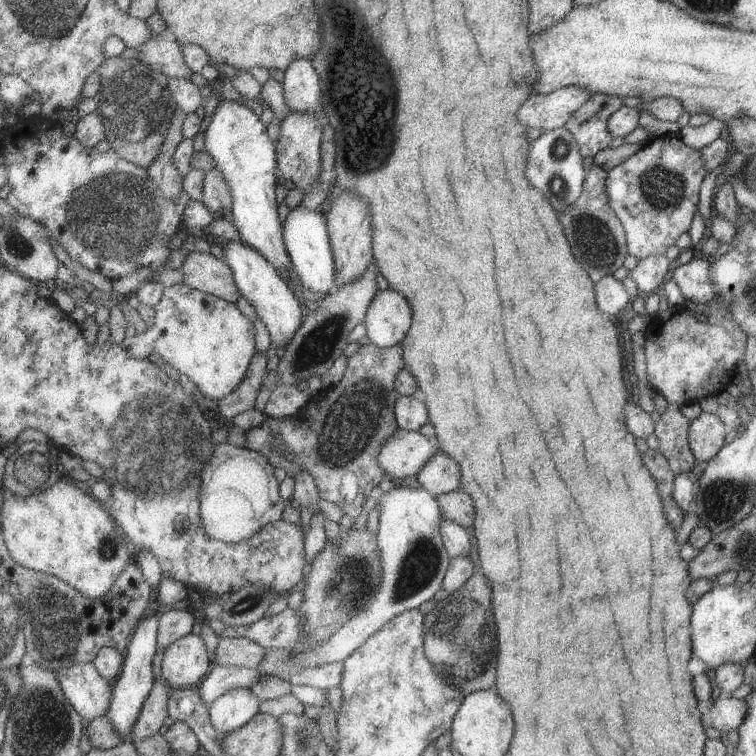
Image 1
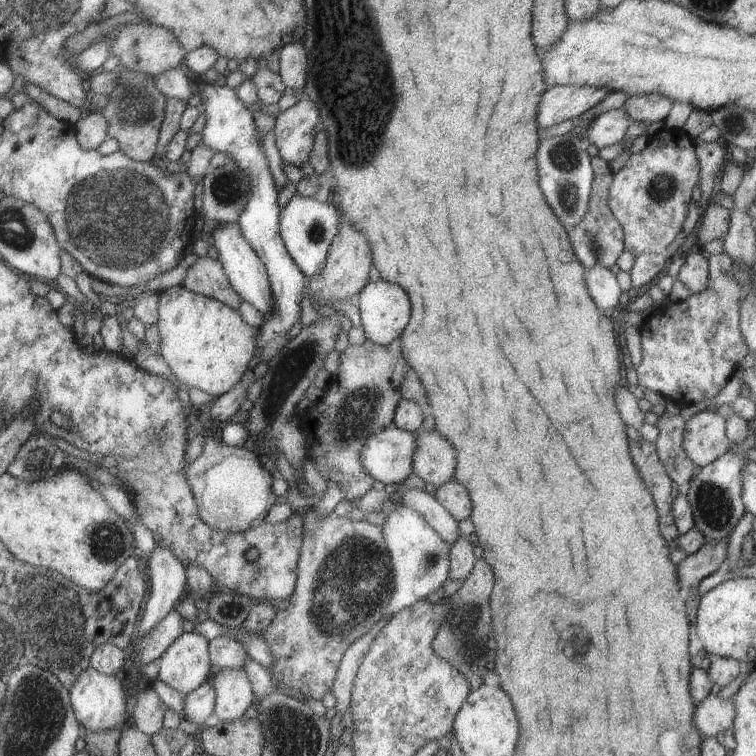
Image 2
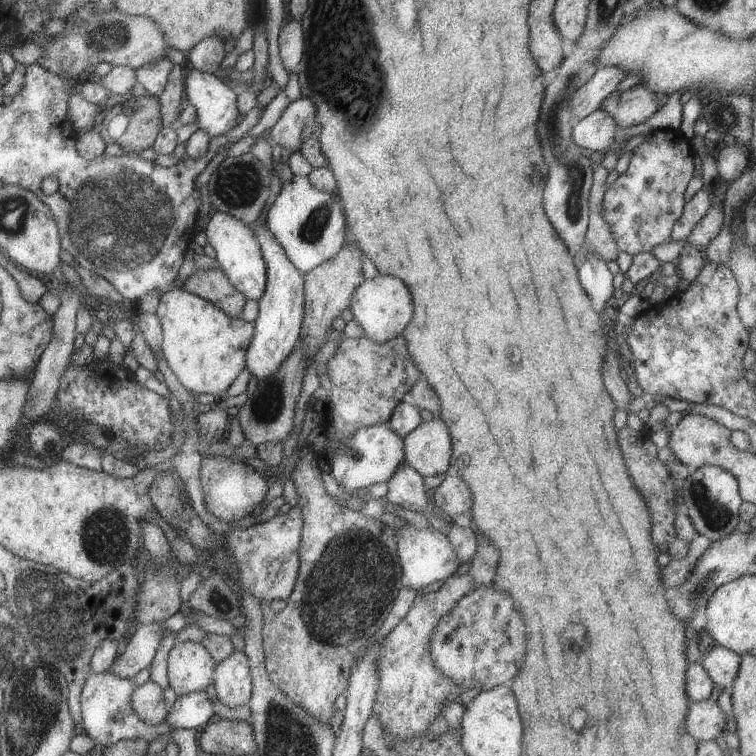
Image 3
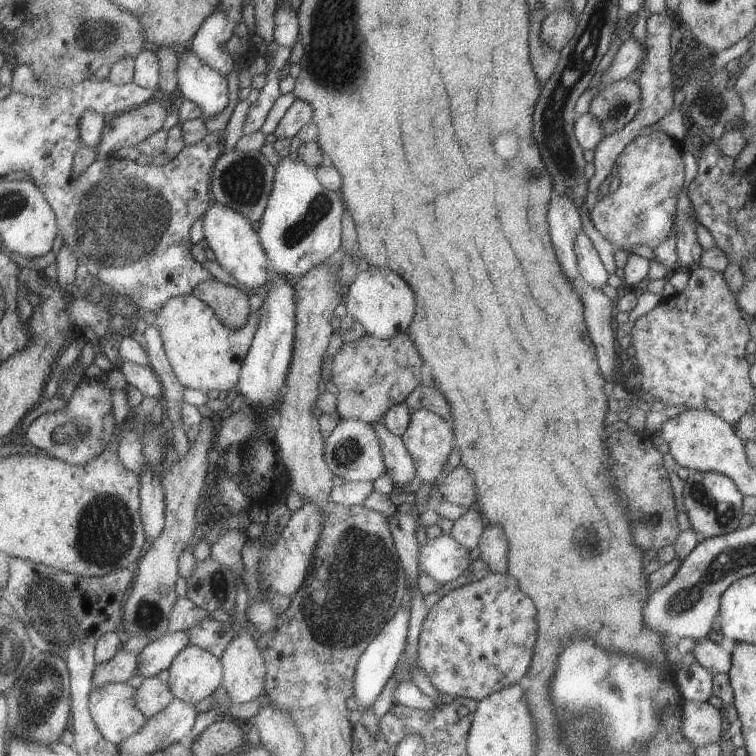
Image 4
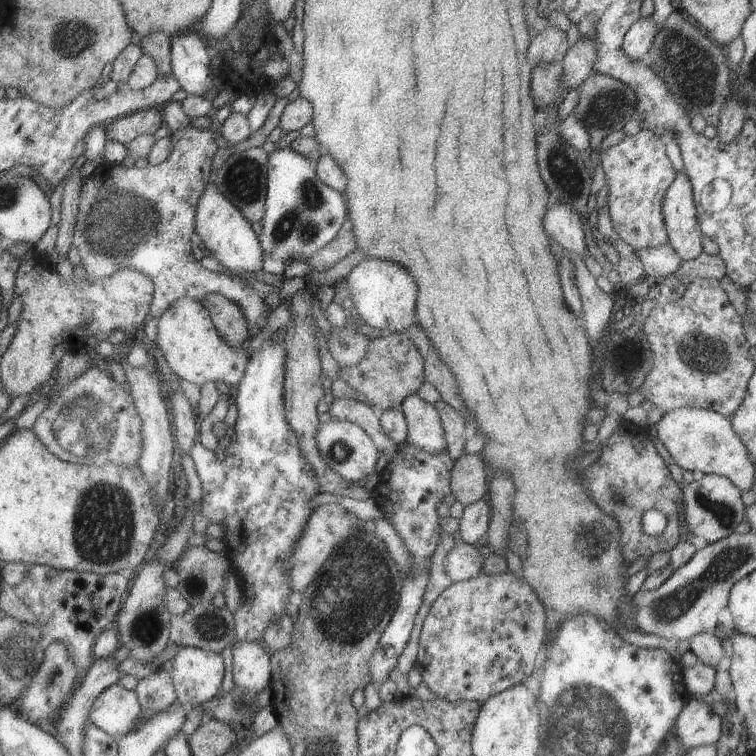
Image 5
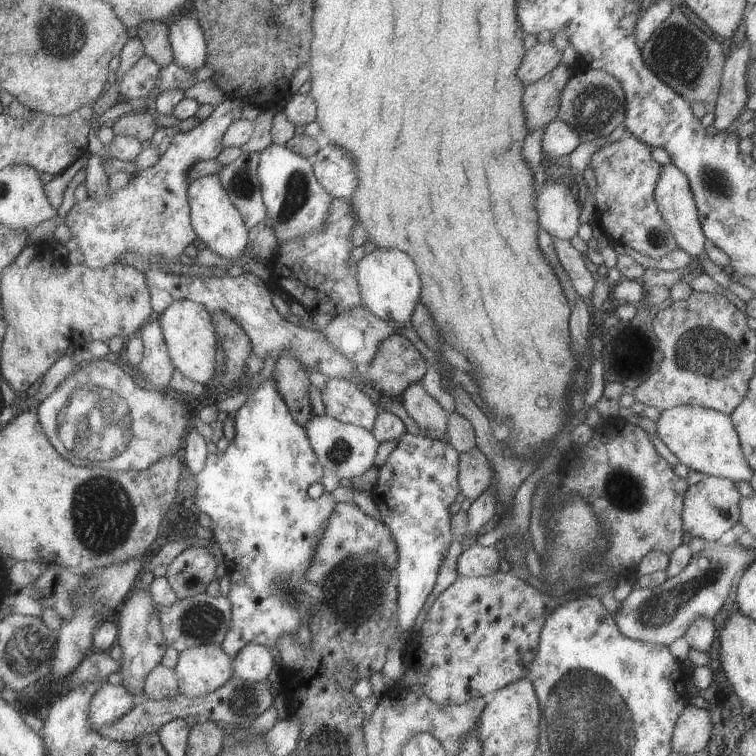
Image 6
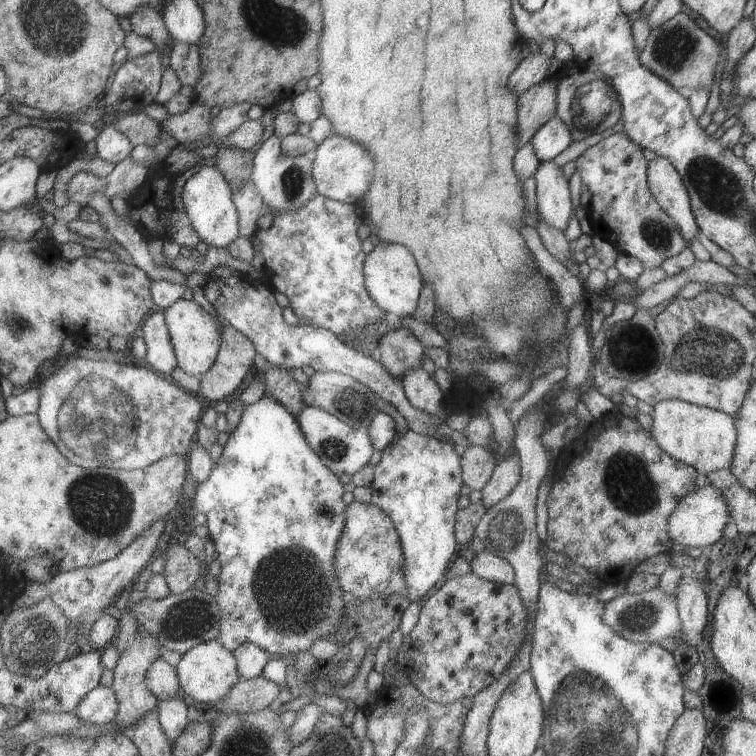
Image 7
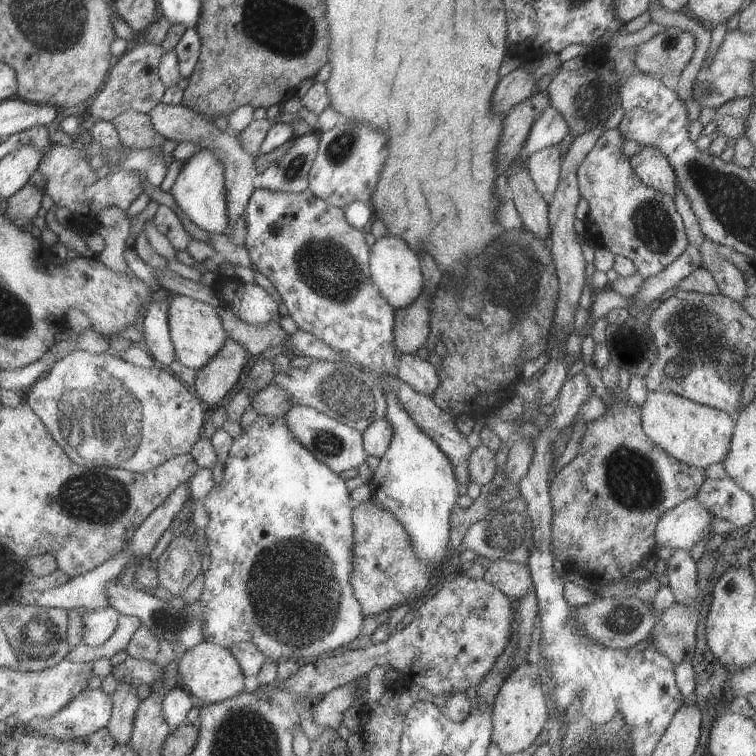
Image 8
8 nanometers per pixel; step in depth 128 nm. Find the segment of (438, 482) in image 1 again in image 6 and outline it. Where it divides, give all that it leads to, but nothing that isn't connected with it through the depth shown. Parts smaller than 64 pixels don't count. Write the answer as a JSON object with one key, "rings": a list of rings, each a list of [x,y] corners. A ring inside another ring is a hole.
{"rings":[[[422,382],[410,384],[401,395],[403,406],[410,418],[426,430],[432,438],[444,439],[447,432],[449,412],[422,386]]]}

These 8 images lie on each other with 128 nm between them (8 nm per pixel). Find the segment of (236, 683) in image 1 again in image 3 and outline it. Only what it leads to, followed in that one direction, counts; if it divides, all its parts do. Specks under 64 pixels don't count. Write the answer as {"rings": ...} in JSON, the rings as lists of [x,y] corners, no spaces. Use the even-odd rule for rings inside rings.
{"rings":[[[205,690],[177,696],[173,706],[167,711],[164,722],[174,732],[179,729],[202,729],[215,719],[214,704],[206,696]]]}

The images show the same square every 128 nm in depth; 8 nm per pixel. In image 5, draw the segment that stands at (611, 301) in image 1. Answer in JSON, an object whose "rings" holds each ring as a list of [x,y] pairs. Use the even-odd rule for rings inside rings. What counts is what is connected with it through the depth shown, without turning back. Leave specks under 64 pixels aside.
{"rings":[[[556,202],[556,204],[552,210],[546,212],[544,228],[560,246],[564,246],[568,252],[574,252],[583,259],[588,248],[580,215],[566,202]]]}

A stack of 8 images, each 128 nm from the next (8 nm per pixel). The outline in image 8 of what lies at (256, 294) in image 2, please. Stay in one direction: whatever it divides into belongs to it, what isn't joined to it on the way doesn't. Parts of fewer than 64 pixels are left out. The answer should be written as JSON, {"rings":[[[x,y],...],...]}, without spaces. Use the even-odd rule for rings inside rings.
{"rings":[[[200,148],[188,160],[184,160],[181,171],[170,193],[176,204],[188,214],[188,218],[209,234],[222,234],[228,228],[228,208],[226,208],[225,174],[222,162],[212,150]]]}

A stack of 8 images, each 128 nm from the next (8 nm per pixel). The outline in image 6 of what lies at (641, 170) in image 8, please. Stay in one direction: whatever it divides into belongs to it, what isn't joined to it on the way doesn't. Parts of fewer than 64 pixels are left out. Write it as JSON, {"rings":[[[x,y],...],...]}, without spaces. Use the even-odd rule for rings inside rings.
{"rings":[[[672,163],[662,166],[660,178],[656,182],[654,198],[656,199],[658,210],[662,214],[666,224],[670,226],[670,232],[674,234],[676,244],[678,244],[679,248],[684,250],[684,252],[688,252],[693,258],[702,256],[705,251],[707,239],[701,227],[699,212],[686,174],[679,168],[676,168]]]}

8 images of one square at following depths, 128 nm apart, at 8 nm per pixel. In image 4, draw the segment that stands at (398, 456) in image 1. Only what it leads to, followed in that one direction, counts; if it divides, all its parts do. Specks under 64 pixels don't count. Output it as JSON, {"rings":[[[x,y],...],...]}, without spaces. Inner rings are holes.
{"rings":[[[342,419],[334,431],[325,439],[325,460],[328,469],[337,477],[350,482],[370,481],[374,483],[387,473],[381,443],[372,425],[355,419]]]}

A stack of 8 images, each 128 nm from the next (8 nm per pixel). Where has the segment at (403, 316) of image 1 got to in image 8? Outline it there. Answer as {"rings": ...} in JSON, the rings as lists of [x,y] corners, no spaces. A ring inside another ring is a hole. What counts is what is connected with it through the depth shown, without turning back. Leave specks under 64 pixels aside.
{"rings":[[[392,236],[380,238],[370,247],[369,264],[370,274],[378,292],[395,310],[408,308],[423,292],[420,260],[414,254],[414,250],[410,250],[408,244],[402,242],[402,238],[392,238]]]}

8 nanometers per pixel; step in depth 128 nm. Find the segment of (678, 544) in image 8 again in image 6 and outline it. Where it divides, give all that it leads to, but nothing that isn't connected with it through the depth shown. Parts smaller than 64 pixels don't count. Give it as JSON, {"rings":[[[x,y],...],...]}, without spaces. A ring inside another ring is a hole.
{"rings":[[[714,475],[705,476],[702,482],[690,485],[684,495],[682,510],[682,528],[692,538],[718,540],[724,532],[730,530],[740,518],[740,498],[742,495],[733,480]]]}

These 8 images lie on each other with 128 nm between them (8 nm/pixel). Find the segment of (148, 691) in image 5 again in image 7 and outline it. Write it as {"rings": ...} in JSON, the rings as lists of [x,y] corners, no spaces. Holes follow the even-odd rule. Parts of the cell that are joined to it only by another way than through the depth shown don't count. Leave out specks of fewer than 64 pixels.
{"rings":[[[161,657],[150,664],[150,668],[146,672],[146,682],[150,692],[159,701],[183,695],[177,669]]]}

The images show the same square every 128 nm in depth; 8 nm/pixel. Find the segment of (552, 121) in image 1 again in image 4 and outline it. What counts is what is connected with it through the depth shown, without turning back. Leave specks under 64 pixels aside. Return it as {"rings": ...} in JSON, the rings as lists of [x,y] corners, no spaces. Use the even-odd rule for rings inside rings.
{"rings":[[[630,36],[621,46],[608,70],[602,74],[600,82],[594,88],[588,88],[578,99],[576,112],[583,116],[589,112],[592,100],[611,83],[629,79],[637,70],[640,61],[646,56],[646,45],[641,46],[633,36]]]}

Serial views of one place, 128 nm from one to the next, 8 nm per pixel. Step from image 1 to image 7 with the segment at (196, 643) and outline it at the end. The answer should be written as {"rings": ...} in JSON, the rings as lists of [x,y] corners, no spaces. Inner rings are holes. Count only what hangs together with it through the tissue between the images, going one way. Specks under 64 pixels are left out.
{"rings":[[[218,641],[200,643],[192,650],[186,651],[176,669],[183,696],[201,709],[220,702],[243,679],[238,672],[233,651]]]}

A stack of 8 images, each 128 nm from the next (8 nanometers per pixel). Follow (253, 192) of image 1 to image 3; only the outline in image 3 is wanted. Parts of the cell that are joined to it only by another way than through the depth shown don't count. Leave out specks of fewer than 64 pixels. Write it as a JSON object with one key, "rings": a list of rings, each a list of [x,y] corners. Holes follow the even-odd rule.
{"rings":[[[193,68],[185,79],[185,96],[196,108],[199,128],[210,138],[224,136],[238,124],[238,92],[214,73]],[[254,221],[251,226],[256,242],[260,244],[268,272],[265,292],[259,300],[259,314],[253,322],[255,332],[248,348],[246,368],[250,376],[258,381],[267,381],[272,378],[272,374],[278,372],[280,364],[292,354],[300,339],[305,305],[304,275],[288,260],[284,248],[270,234],[266,223]]]}

